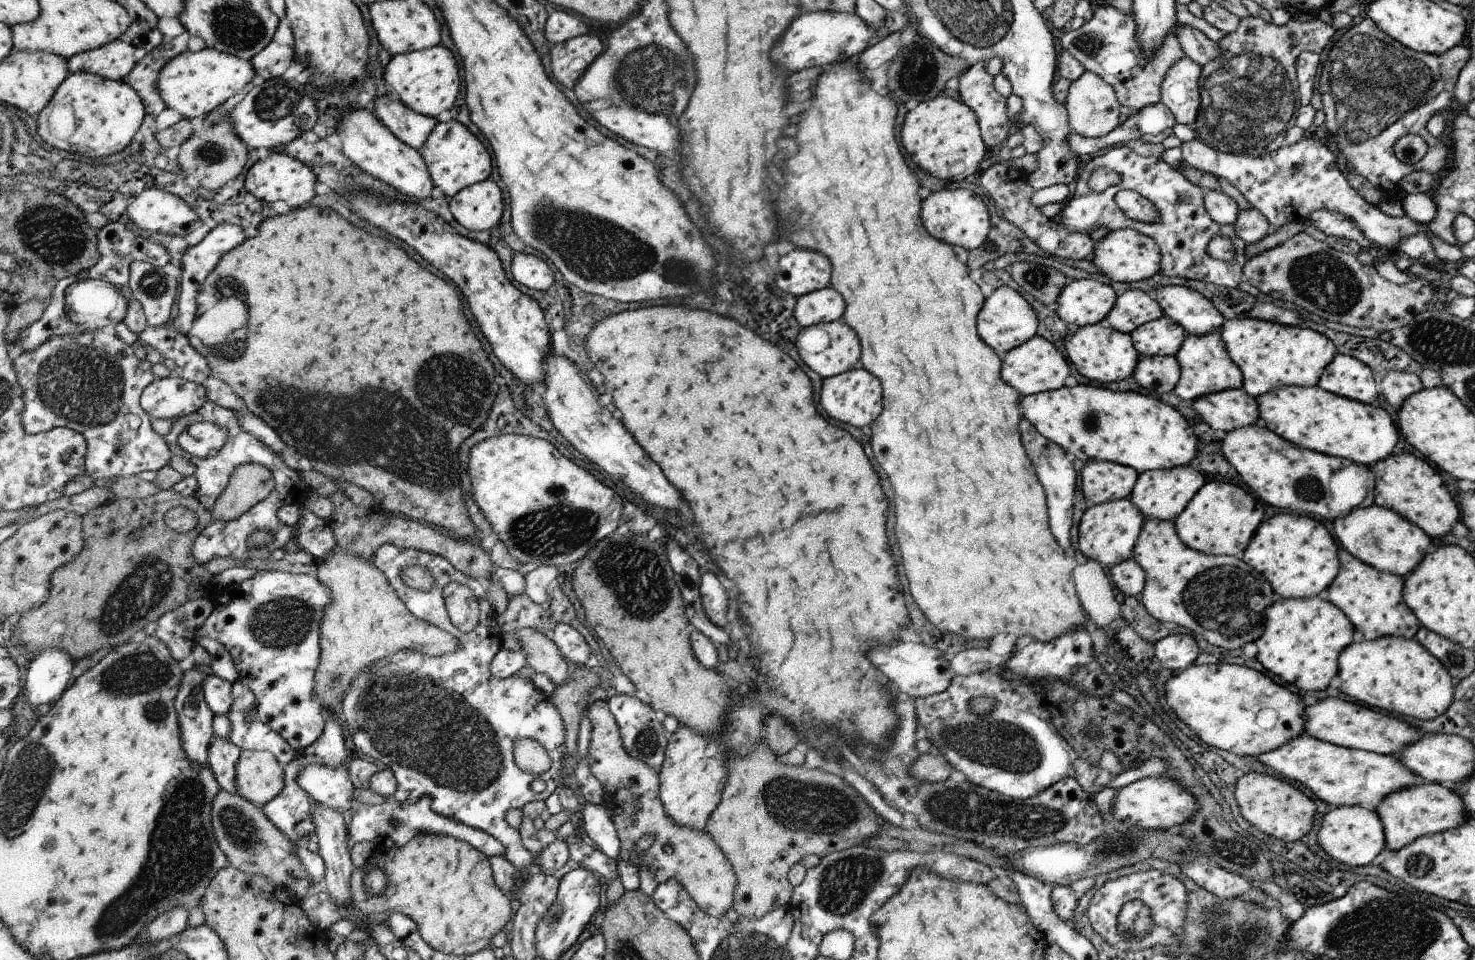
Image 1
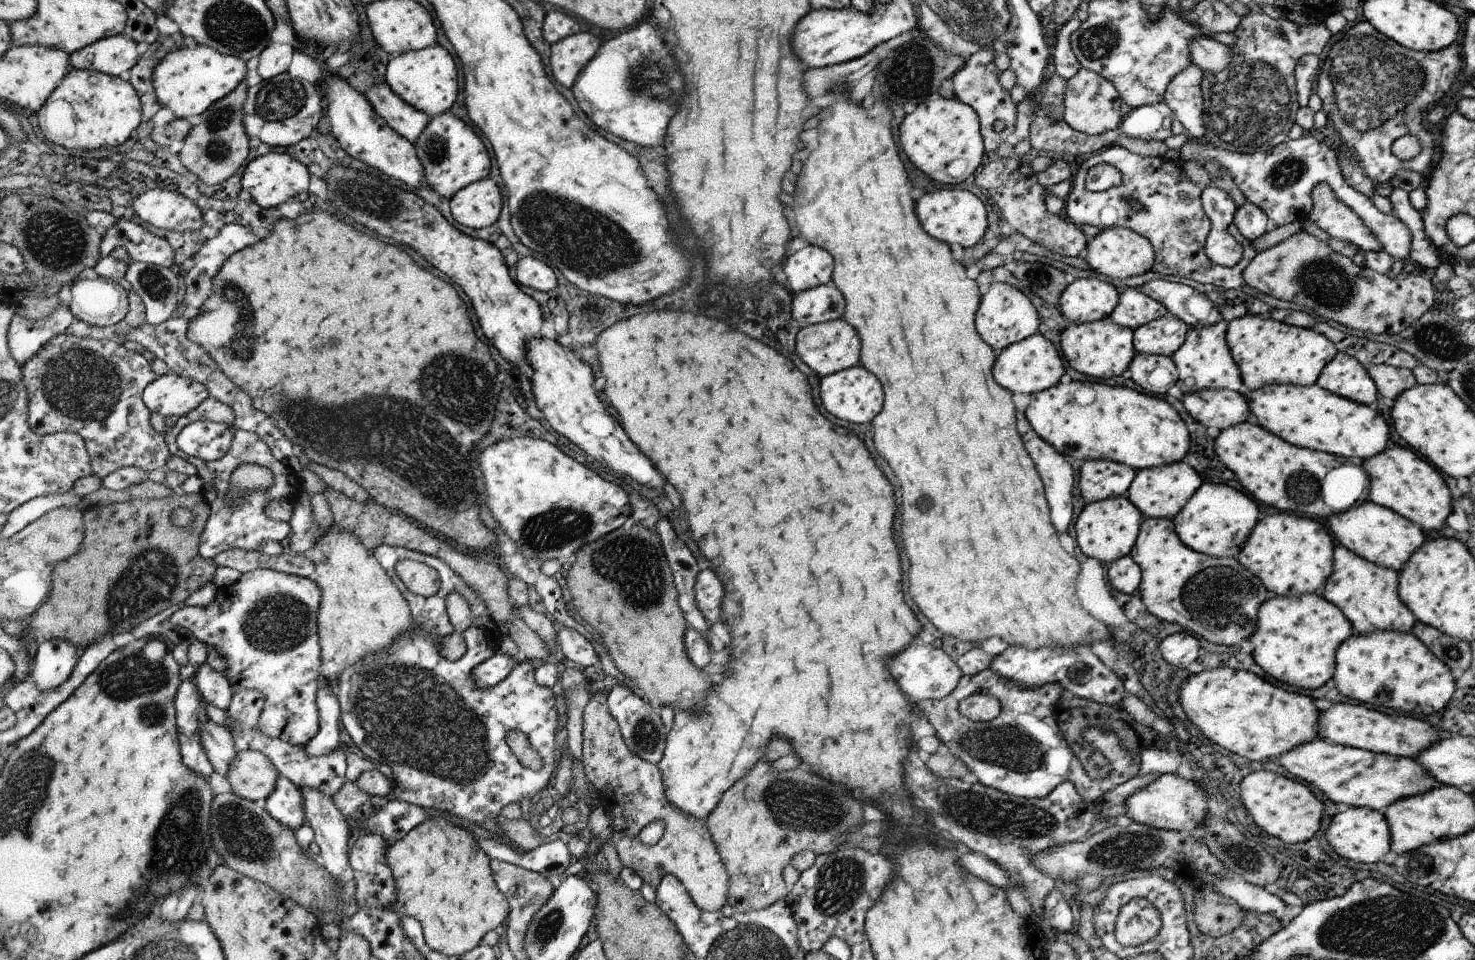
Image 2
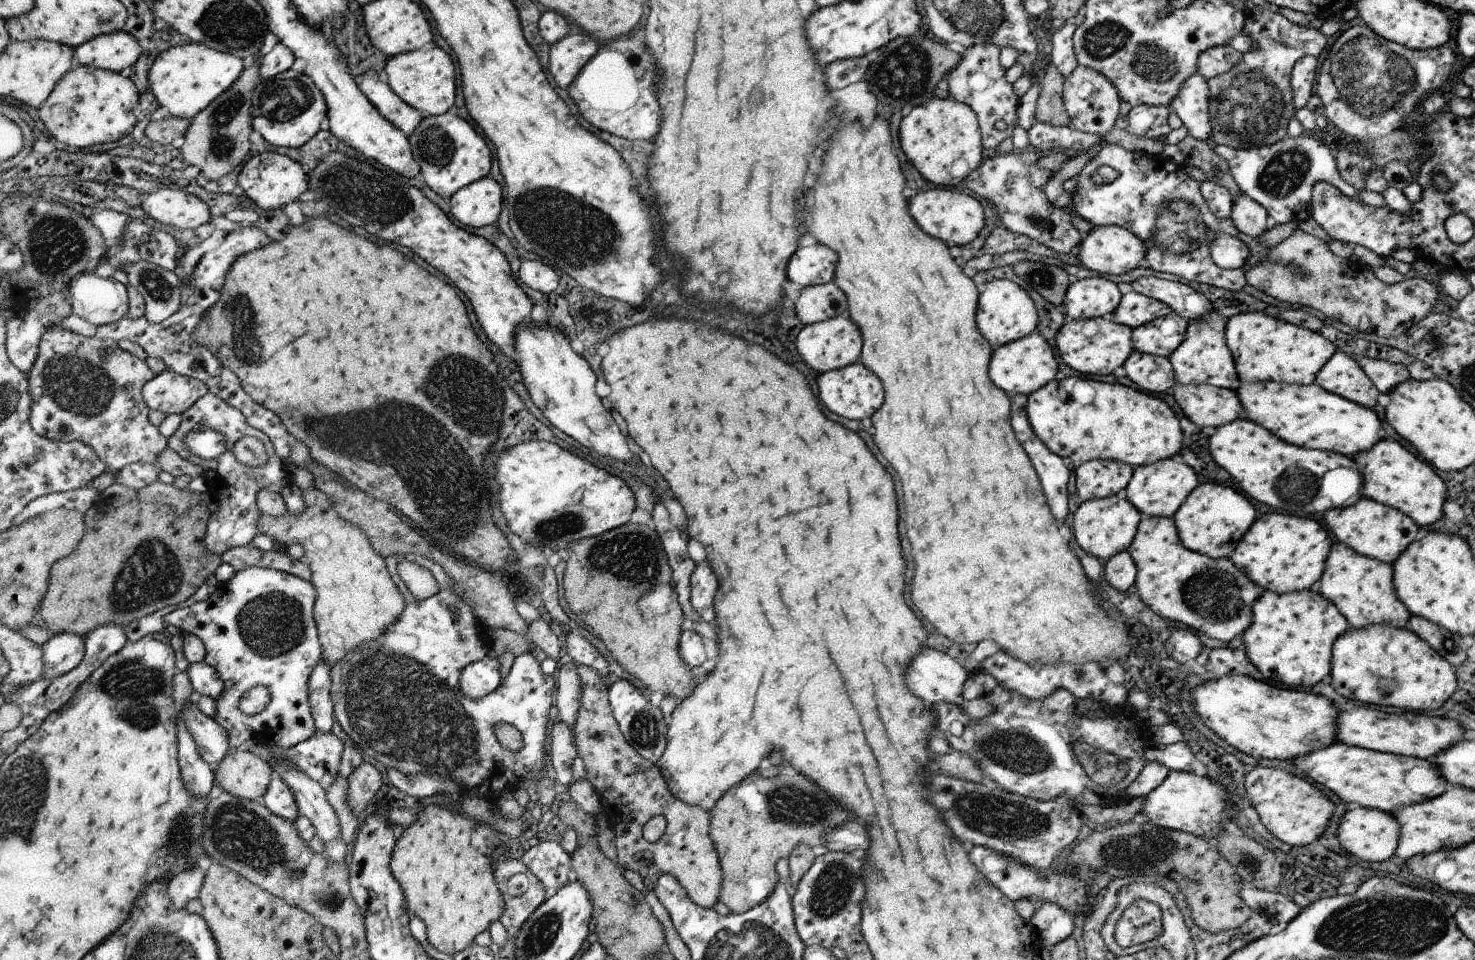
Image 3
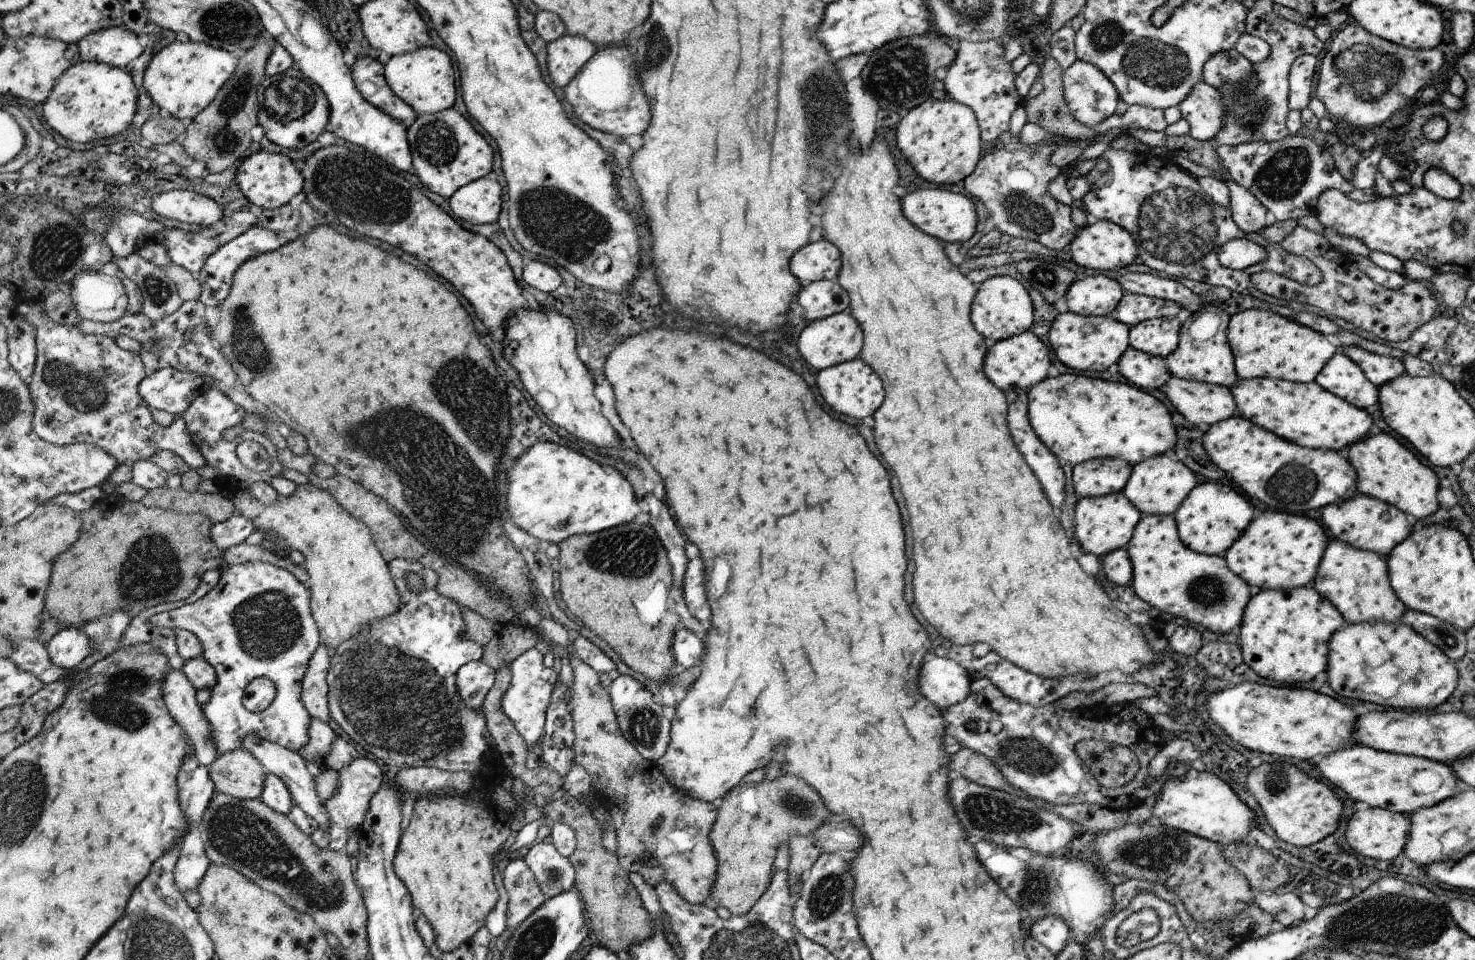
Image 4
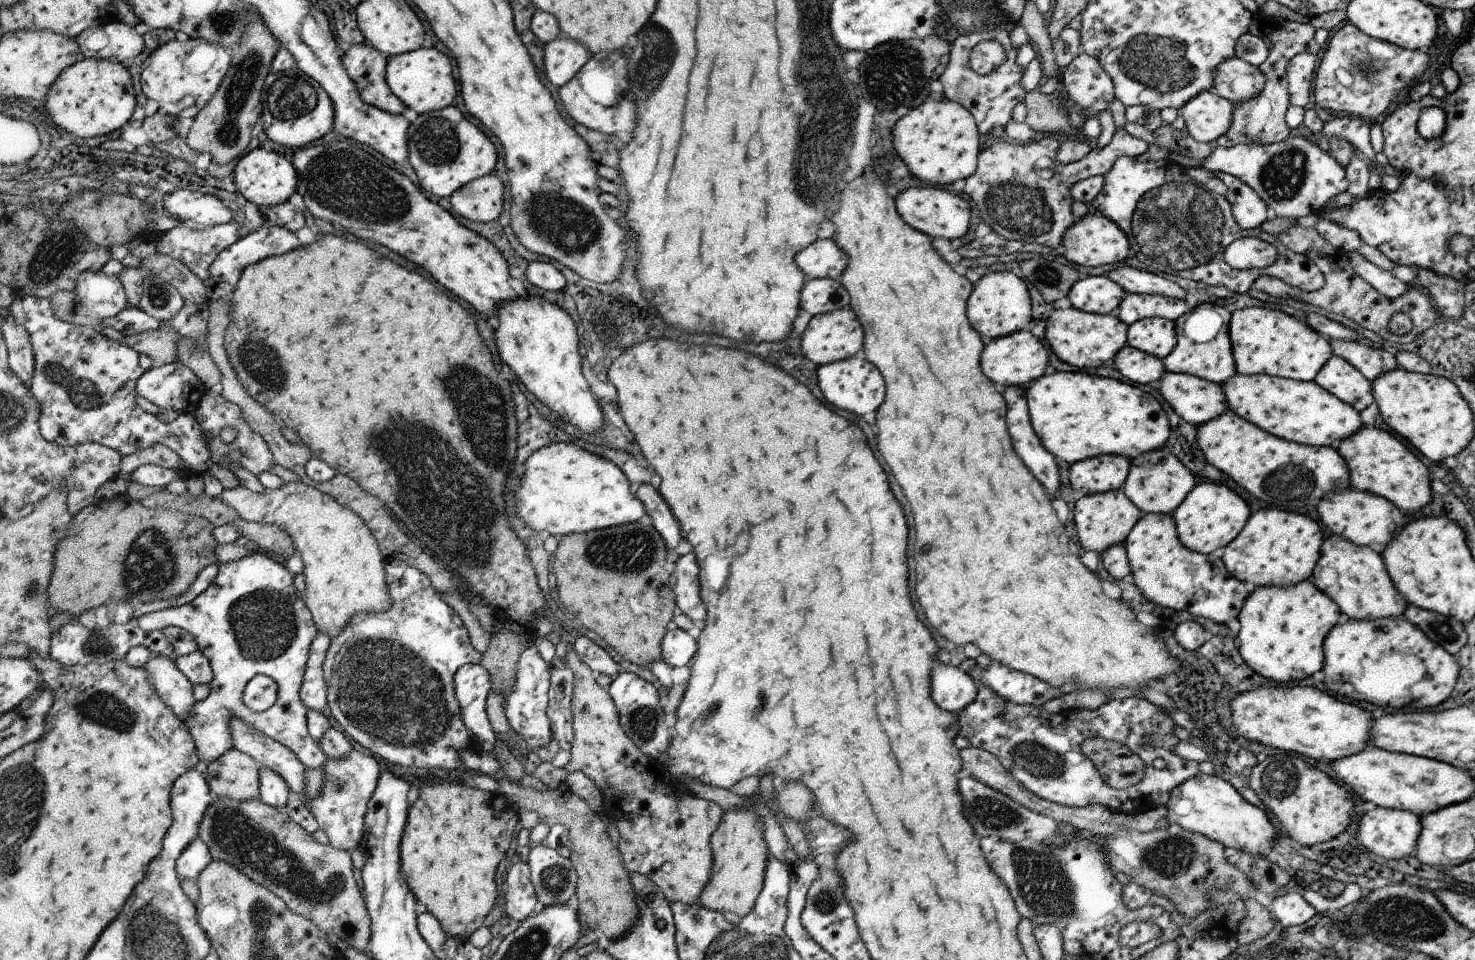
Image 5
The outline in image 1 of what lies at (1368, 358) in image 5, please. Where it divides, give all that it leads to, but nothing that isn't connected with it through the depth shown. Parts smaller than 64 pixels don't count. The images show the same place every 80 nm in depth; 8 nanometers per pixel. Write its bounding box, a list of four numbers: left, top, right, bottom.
[1377,371,1423,408]

